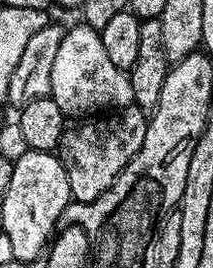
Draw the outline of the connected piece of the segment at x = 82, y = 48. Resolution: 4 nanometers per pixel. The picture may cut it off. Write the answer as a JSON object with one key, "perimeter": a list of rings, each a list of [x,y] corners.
{"perimeter":[[[76,22],[64,31],[61,46],[57,49],[50,97],[57,106],[61,106],[64,117],[87,118],[104,110],[128,107],[133,101],[133,86],[130,75],[124,69],[113,66],[109,54],[105,54],[98,31],[88,24]]]}

